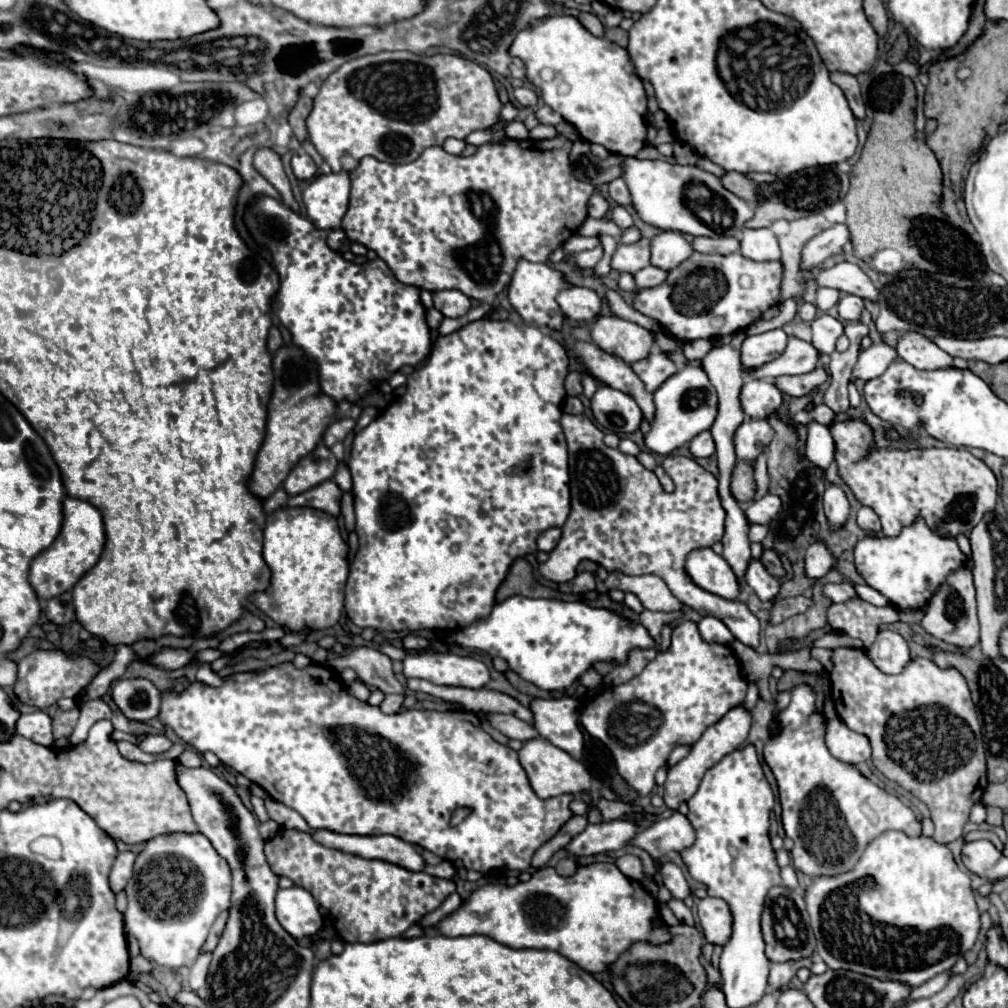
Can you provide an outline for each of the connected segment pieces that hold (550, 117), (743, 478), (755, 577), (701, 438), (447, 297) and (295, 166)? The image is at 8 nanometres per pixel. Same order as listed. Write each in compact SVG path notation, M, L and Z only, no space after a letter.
M540 106L540 108L536 110L536 120L538 120L540 124L550 124L550 126L556 126L556 120L562 120L562 116L560 116L558 112L550 110L548 106Z
M738 462L732 470L732 478L730 478L730 492L732 496L740 502L746 504L752 500L756 490L754 478L752 478L752 466L748 462Z
M750 560L746 584L758 594L758 598L760 598L762 602L774 600L774 598L778 596L778 592L780 592L780 582L778 582L778 578L774 578L772 574L768 574L760 560Z
M700 432L696 438L690 440L690 452L694 458L708 458L714 454L714 444L710 432Z
M440 290L434 292L434 308L448 318L460 318L470 310L470 298L460 290Z
M294 154L292 156L292 172L298 180L312 180L316 176L316 164L308 154Z

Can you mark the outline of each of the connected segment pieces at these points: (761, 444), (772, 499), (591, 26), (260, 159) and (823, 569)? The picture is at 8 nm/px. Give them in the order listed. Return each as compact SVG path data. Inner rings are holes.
M744 420L734 432L734 450L740 460L754 460L772 440L772 428L766 420Z
M766 494L750 502L748 508L744 510L744 516L748 524L768 524L776 516L778 510L780 510L780 500L776 500L776 496L772 494Z
M582 12L578 20L580 20L582 26L584 26L588 32L592 32L594 36L604 36L604 26L602 26L602 22L596 18L596 14Z
M260 148L254 154L254 168L282 194L282 202L292 208L298 210L298 204L292 198L292 190L290 190L290 182L286 178L286 172L282 168L282 160L280 156L272 150L272 148Z
M822 542L808 546L804 562L806 562L806 574L810 578L824 578L832 570L832 556Z

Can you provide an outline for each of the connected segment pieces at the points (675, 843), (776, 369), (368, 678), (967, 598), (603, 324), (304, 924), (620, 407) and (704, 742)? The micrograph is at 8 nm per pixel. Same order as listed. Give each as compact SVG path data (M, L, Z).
M674 812L670 818L658 820L648 828L640 830L628 844L638 846L646 850L650 856L660 858L670 850L680 852L680 848L688 848L688 844L692 844L694 838L696 832L692 832L688 818L680 812Z
M790 336L788 348L784 350L784 356L768 362L768 364L762 364L758 368L742 370L742 372L746 378L760 378L760 380L766 376L778 378L784 374L806 374L806 372L814 370L818 358L820 358L820 354L810 342L804 342L796 336Z
M368 646L354 648L346 656L340 656L334 664L336 670L342 668L352 668L360 680L368 686L374 686L382 690L384 694L394 694L394 692L404 692L402 684L394 678L392 672L392 660L378 650L372 650Z
M966 566L950 572L948 578L934 590L928 600L928 612L922 618L922 628L932 636L954 646L976 646L980 642L980 626L976 616L976 590L972 572Z
M598 316L590 324L590 334L596 346L620 356L626 364L642 360L654 346L652 332L616 316Z
M300 886L278 890L276 918L282 928L296 940L312 936L322 928L322 914L314 896Z
M598 386L598 390L590 398L590 408L592 408L594 420L606 432L630 434L640 428L642 412L638 404L620 390Z
M740 706L740 708L734 708L732 712L728 712L728 716L724 716L724 720L720 720L720 724L714 724L712 728L708 728L702 734L702 738L692 746L690 754L668 770L668 778L664 782L664 804L668 808L672 808L672 810L678 810L680 802L692 798L696 794L696 790L698 790L698 784L700 784L704 772L708 768L712 768L716 762L720 762L726 754L734 752L736 748L740 748L746 742L750 722L752 722L750 712L744 710L744 706Z

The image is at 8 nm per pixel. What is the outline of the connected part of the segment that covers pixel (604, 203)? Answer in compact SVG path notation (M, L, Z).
M592 194L588 200L588 216L592 218L602 218L608 212L608 200L600 194Z

